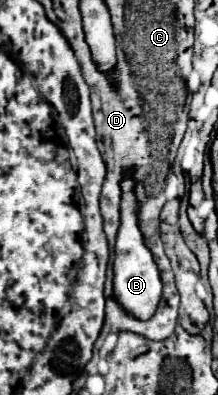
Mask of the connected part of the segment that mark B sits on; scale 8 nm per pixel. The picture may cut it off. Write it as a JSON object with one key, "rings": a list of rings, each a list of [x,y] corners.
{"rings":[[[126,177],[122,181],[122,205],[120,205],[122,225],[118,229],[118,239],[116,239],[116,247],[114,247],[114,299],[134,319],[148,321],[160,303],[162,281],[158,275],[158,267],[152,259],[152,253],[144,245],[144,237],[138,229],[136,209],[138,209],[138,203],[134,197],[134,181],[130,177]]]}

